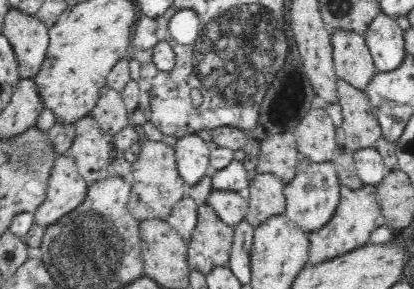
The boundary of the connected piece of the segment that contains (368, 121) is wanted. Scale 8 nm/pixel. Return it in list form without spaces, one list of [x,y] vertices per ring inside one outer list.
[[[338,79],[337,93],[346,148],[355,151],[372,147],[382,137],[382,130],[367,95],[342,79]]]

